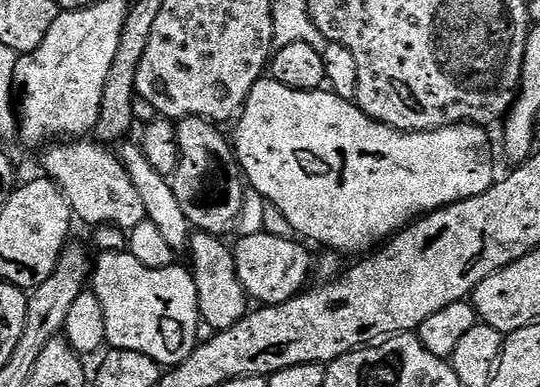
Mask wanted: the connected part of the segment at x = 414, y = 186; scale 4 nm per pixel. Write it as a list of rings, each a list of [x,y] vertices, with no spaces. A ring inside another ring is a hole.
[[[261,78],[244,100],[244,106],[240,109],[235,124],[234,151],[247,187],[264,197],[269,205],[273,204],[284,215],[285,222],[294,231],[301,232],[305,236],[305,238],[303,237],[305,241],[313,240],[316,244],[325,244],[328,247],[325,249],[336,254],[345,254],[344,252],[367,253],[369,250],[375,249],[381,242],[395,236],[401,228],[411,224],[413,220],[427,213],[435,212],[438,208],[444,208],[448,204],[456,204],[460,200],[474,198],[487,190],[494,182],[492,152],[488,149],[488,136],[484,133],[487,131],[481,125],[451,124],[445,128],[435,128],[429,132],[399,132],[396,128],[379,124],[377,120],[371,120],[361,108],[356,107],[353,101],[338,98],[330,90],[314,92],[290,90],[290,86],[282,86],[276,80]]]

